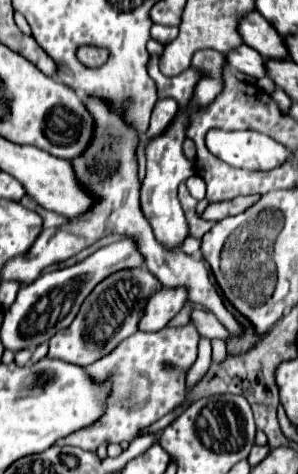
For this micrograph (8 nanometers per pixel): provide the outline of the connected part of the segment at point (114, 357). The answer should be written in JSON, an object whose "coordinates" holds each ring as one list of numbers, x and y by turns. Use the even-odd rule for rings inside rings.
{"coordinates":[[188,323,184,327,164,327,158,333,138,331,132,337,124,339,112,353,104,355,84,369,88,371,90,379,96,379,96,383,112,383,108,391,108,403,104,403,104,415,90,427,58,439,56,445,76,445,86,451,96,451,102,443,110,445,134,441,146,427,184,403,184,375,186,369,196,361,198,343,200,333,196,331,194,323],[164,363,172,363,176,369,166,371]]}

